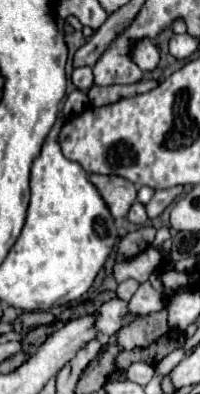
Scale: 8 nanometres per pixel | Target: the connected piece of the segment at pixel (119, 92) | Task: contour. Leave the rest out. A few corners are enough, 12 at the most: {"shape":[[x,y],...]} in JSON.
{"shape":[[156,80],[126,86],[92,86],[88,98],[94,106],[148,92]]}

